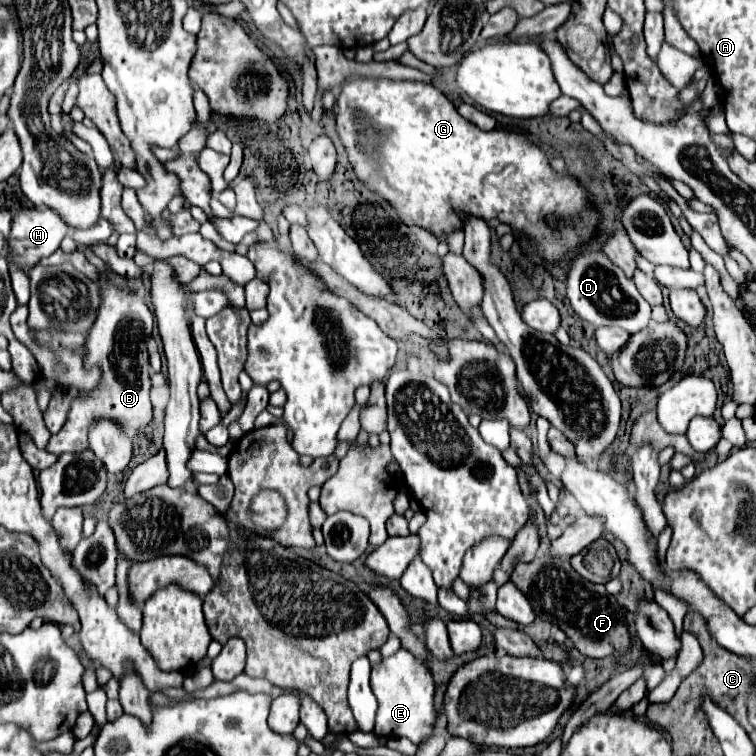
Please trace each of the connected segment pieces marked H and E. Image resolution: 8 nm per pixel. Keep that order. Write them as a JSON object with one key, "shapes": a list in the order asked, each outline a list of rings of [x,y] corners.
{"shapes":[[[[24,208],[18,214],[14,214],[14,222],[12,222],[12,230],[10,230],[10,258],[12,262],[26,270],[32,268],[34,264],[38,264],[38,258],[50,256],[60,248],[62,238],[68,234],[70,226],[62,220],[60,214],[56,214],[50,208]]],[[[406,650],[382,658],[378,664],[372,664],[372,692],[378,698],[378,712],[374,722],[374,734],[378,736],[404,736],[414,744],[428,740],[434,732],[436,710],[434,710],[434,680],[432,674],[422,670],[418,662]]]]}

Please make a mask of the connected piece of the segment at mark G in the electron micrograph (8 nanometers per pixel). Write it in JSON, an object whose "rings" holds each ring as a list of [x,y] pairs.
{"rings":[[[346,78],[336,98],[338,134],[346,148],[348,160],[358,178],[370,182],[378,192],[406,214],[416,226],[432,234],[452,232],[462,228],[454,210],[462,210],[484,218],[510,224],[514,230],[534,236],[538,250],[556,260],[564,252],[584,244],[592,238],[600,214],[588,208],[588,194],[568,174],[556,174],[540,148],[530,144],[524,136],[490,130],[484,132],[472,122],[464,120],[454,104],[432,84],[388,78]]]}

